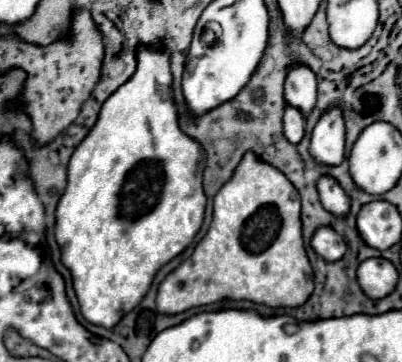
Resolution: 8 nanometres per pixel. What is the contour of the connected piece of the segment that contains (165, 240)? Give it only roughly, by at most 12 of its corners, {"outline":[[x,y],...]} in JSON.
{"outline":[[139,50],[55,210],[87,322],[193,242],[203,148]]}

